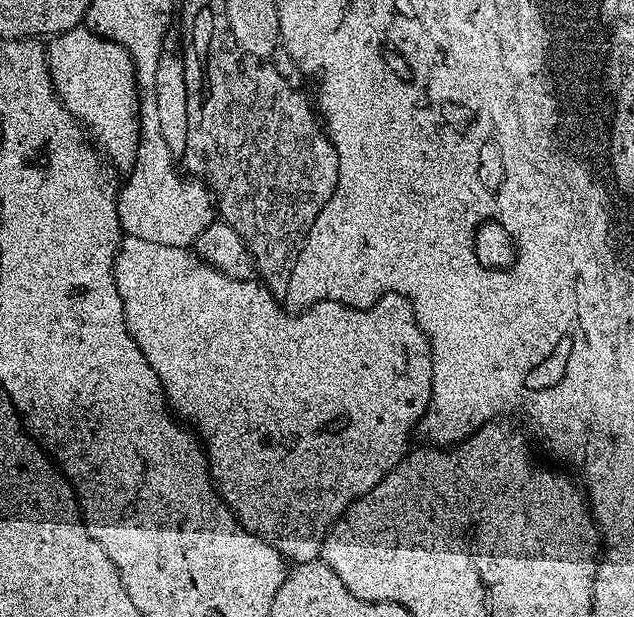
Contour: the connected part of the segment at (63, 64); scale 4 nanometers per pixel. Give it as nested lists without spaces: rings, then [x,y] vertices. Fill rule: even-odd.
[[[83,24],[55,35],[49,42],[48,71],[60,102],[86,128],[115,169],[130,170],[137,156],[140,132],[140,91],[136,88],[136,66],[131,56],[118,43],[98,36]]]

